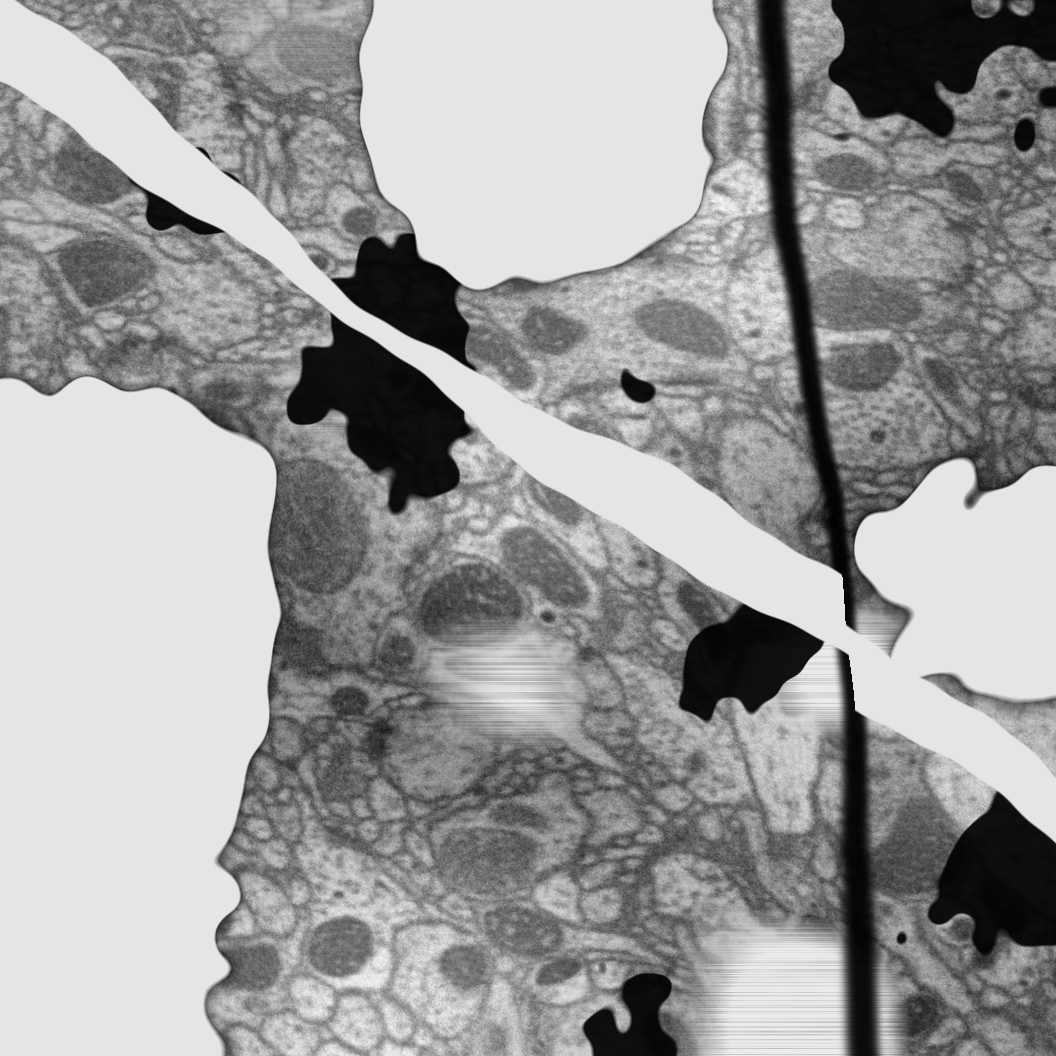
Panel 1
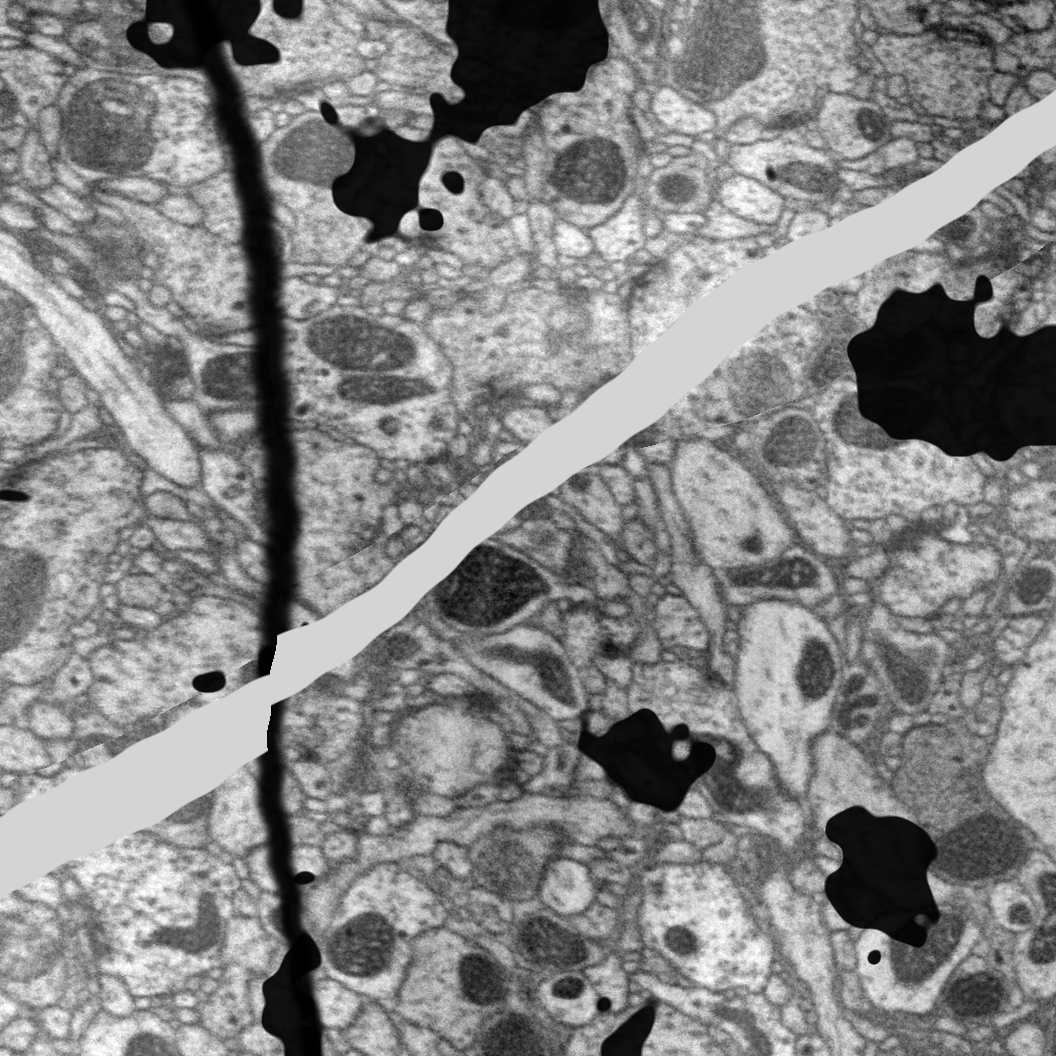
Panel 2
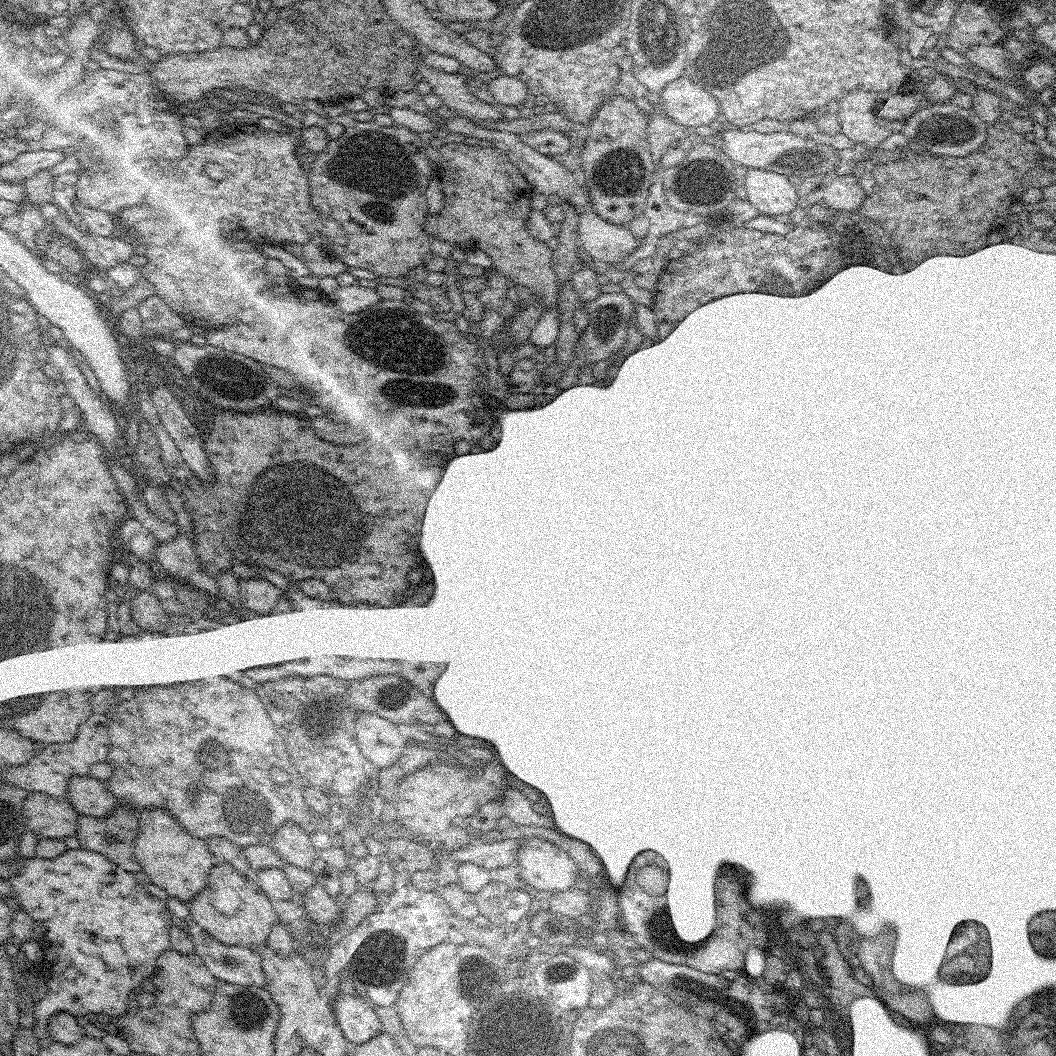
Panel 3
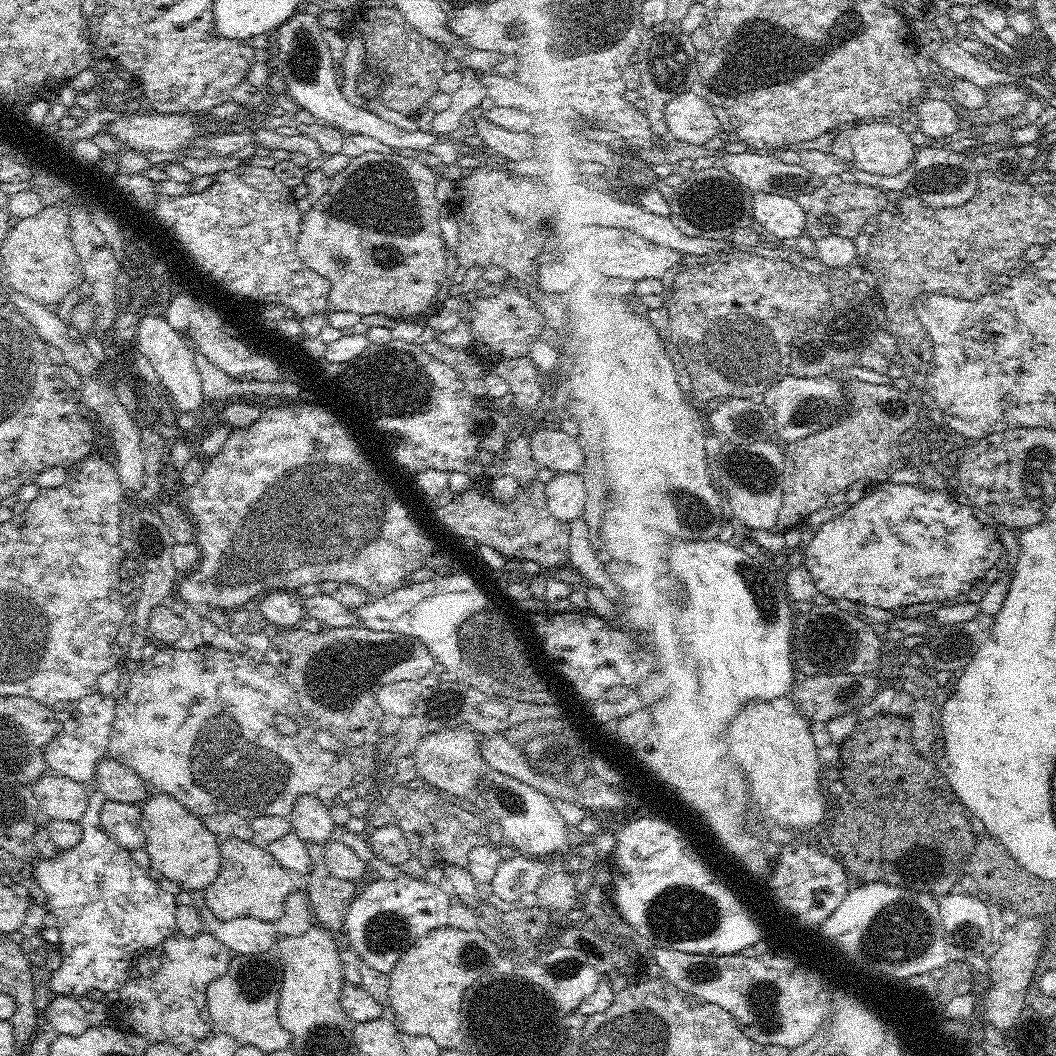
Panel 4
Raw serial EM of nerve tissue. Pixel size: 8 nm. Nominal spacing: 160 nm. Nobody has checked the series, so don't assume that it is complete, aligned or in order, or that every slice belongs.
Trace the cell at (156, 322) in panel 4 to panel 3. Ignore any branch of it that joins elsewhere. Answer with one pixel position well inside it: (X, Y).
(181, 426)

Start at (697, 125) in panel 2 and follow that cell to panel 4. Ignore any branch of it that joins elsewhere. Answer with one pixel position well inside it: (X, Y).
(689, 118)

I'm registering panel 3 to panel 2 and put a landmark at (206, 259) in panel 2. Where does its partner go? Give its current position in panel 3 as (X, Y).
(193, 258)

